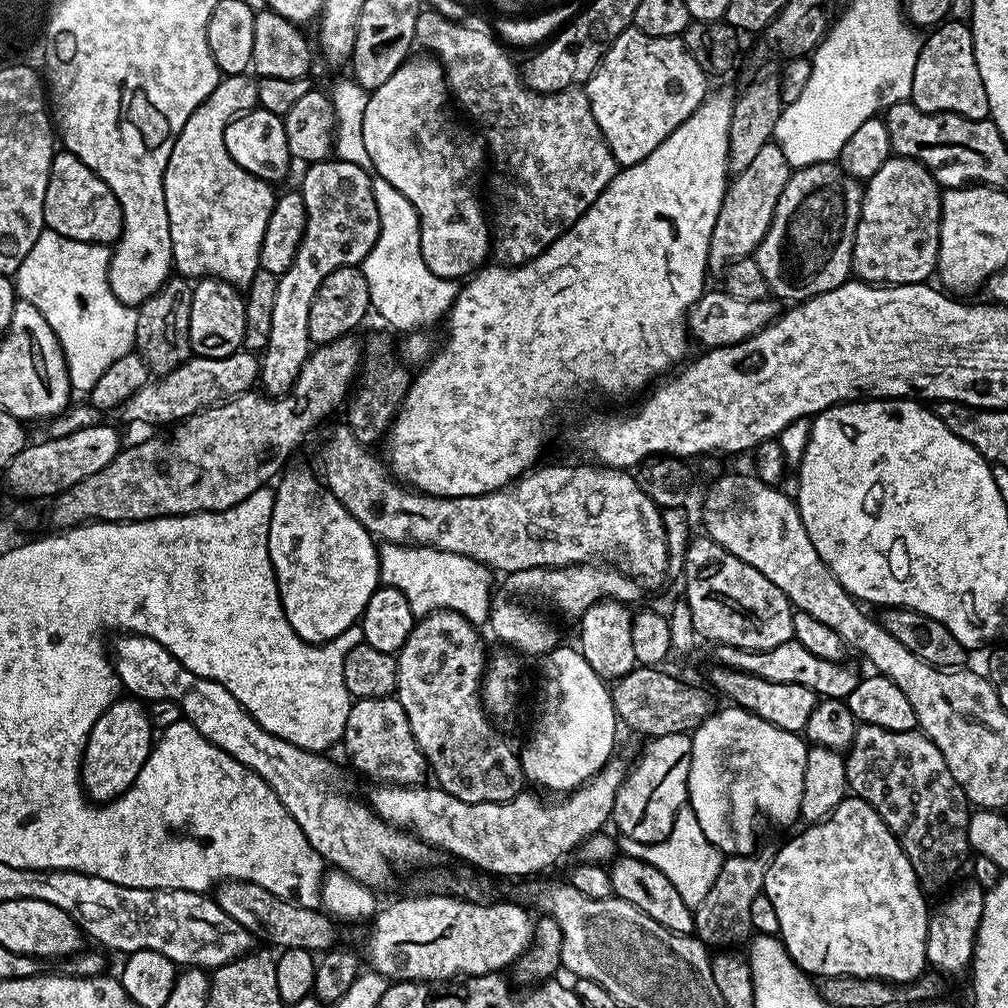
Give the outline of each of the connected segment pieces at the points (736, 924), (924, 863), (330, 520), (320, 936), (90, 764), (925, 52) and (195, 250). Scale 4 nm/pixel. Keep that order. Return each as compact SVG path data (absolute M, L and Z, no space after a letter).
M759 855L725 857L722 870L711 886L709 894L694 910L695 936L710 948L726 948L742 939L745 940L753 931L750 922L751 903L763 893L765 882L765 859Z
M860 724L846 753L844 765L851 795L865 800L879 814L882 822L886 822L888 829L900 841L906 858L910 858L921 888L928 894L942 891L955 878L964 859L966 864L970 856L966 838L970 805L962 786L958 786L954 774L950 774L946 758L942 758L938 746L934 746L932 739L919 730L895 732L884 730L882 726Z
M285 467L274 484L276 497L268 531L270 562L274 566L286 622L290 622L294 634L298 634L298 638L307 644L324 644L338 638L338 634L353 627L364 615L370 594L381 587L380 553L372 533L365 530L362 522L358 522L358 518L354 518L354 514L350 514L350 510L346 510L338 498L334 498L317 473L315 476L308 468L292 467Z
M226 880L215 889L215 902L238 922L253 937L269 940L277 944L277 949L305 948L313 954L324 954L337 942L336 928L332 916L317 910L315 907L302 908L292 900L284 900L280 896L270 894L257 884L251 884L245 880Z
M117 698L94 722L88 740L84 744L84 757L80 760L80 782L85 797L92 802L116 800L136 781L146 758L154 747L154 725L148 716L148 708L135 698Z
M945 19L927 33L926 39L920 46L918 66L914 66L914 82L912 83L910 102L923 112L949 112L965 116L968 120L989 119L986 86L982 82L982 74L978 74L972 30L963 19Z
M251 75L224 76L218 86L186 118L186 126L182 126L182 134L174 142L174 150L170 150L170 162L166 162L164 175L164 193L166 194L166 214L170 218L170 242L172 243L172 263L179 275L195 282L201 278L225 280L235 284L237 288L247 289L260 266L263 234L266 233L268 219L276 204L277 193L272 193L273 185L262 181L254 173L248 173L238 166L227 153L223 142L223 132L227 124L238 119L245 112L257 107L256 80Z

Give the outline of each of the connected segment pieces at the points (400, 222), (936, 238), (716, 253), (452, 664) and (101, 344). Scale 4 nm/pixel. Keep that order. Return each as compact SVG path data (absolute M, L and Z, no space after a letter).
M377 175L372 176L372 189L378 206L380 233L362 265L366 286L370 290L371 311L377 312L400 334L427 329L427 324L439 316L441 319L452 307L461 285L455 280L443 280L426 266L420 249L420 219L410 201Z
M893 155L884 165L878 174L874 174L866 181L862 188L864 200L860 204L860 221L856 227L856 237L854 238L854 250L852 251L853 273L865 284L878 284L881 286L891 286L893 284L922 284L929 279L928 275L936 272L936 259L940 249L940 198L942 189L937 184L932 173L921 166L917 160L907 160L905 156Z
M769 142L762 146L746 170L735 173L731 177L728 188L724 192L724 201L718 214L718 222L714 222L714 234L710 238L708 251L708 271L712 274L723 274L735 260L744 256L752 256L757 246L766 238L766 230L770 230L770 222L774 218L774 210L778 206L778 198L782 198L782 190L786 190L786 182L794 169L782 154L779 144Z
M445 608L417 619L416 625L410 630L410 638L406 638L399 652L395 653L398 682L394 695L402 710L406 710L414 742L418 742L428 763L431 779L436 779L433 781L439 787L454 794L454 798L462 798L462 802L504 804L525 791L526 781L517 749L512 749L504 741L503 734L495 728L497 725L485 712L484 701L480 698L486 667L484 640L480 632L481 629L471 624L465 616Z
M45 230L38 242L34 242L34 250L26 254L26 259L14 277L17 297L30 302L30 306L34 306L38 314L42 314L46 322L50 322L68 367L68 381L76 394L91 393L94 382L98 382L98 378L102 378L102 374L106 374L106 370L110 370L110 366L114 366L118 358L133 351L136 342L136 308L123 304L110 290L109 259L109 245L78 242L57 232Z

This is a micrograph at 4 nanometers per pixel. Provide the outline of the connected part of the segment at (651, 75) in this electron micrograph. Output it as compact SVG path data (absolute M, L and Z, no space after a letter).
M633 26L618 34L583 89L588 95L594 122L598 122L598 130L610 146L617 165L629 168L642 162L646 154L653 152L698 110L710 91L708 80L681 37L647 36Z

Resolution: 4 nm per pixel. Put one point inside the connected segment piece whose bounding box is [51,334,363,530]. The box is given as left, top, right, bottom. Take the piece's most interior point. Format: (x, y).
(214, 460)

